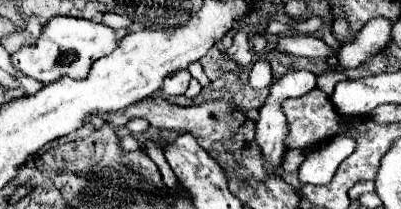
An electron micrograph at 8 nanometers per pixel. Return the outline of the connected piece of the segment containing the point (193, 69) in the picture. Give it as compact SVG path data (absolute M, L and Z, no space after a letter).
M195 61L188 66L188 70L190 71L193 78L197 79L201 86L207 87L210 84L208 77L205 75L203 68L199 61Z

